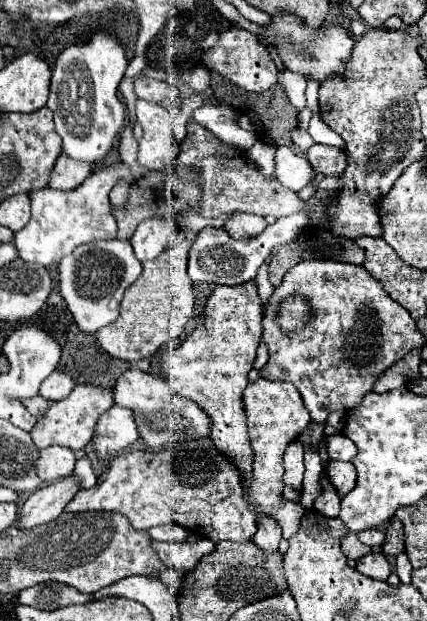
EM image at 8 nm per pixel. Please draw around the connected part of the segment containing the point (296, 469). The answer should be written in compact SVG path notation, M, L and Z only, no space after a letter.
M293 441L289 443L287 451L285 451L285 483L295 487L295 489L301 489L301 481L303 481L303 447L299 441Z

